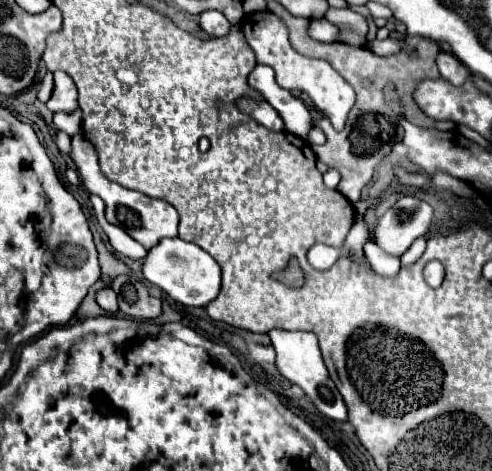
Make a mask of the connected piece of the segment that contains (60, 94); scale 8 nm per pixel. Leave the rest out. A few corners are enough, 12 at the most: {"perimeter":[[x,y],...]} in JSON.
{"perimeter":[[63,71],[55,75],[55,89],[47,107],[53,113],[75,111],[77,87]]}

